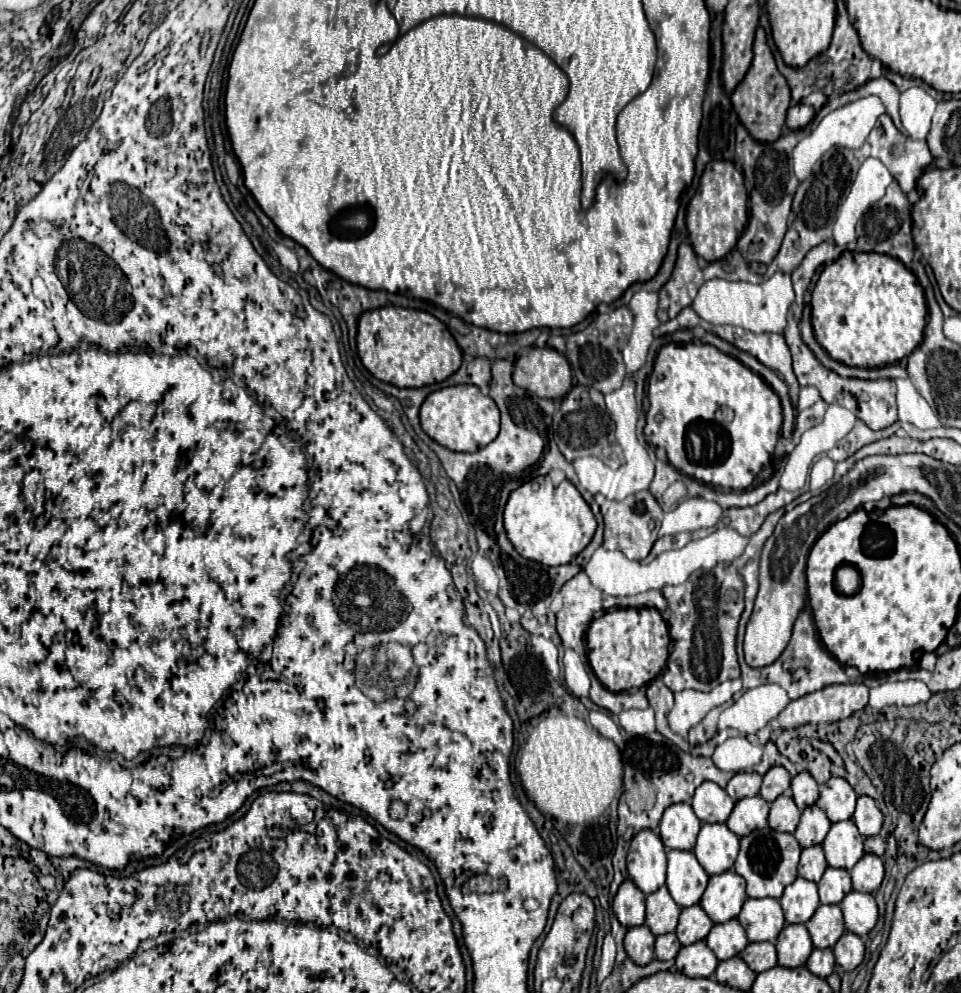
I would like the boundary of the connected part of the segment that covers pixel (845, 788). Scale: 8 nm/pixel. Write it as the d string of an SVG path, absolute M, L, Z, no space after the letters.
M832 776L826 784L822 784L820 798L816 800L816 804L824 810L830 822L850 820L856 808L856 792L844 778Z

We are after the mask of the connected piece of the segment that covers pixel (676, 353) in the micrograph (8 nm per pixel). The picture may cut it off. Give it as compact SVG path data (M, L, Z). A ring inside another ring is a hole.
M670 342L662 346L650 374L648 402L650 406L644 426L646 440L656 448L664 448L670 464L686 476L724 490L746 490L754 482L756 474L774 452L782 428L782 404L772 386L766 384L760 374L752 372L740 360L716 350L710 344ZM722 406L734 412L730 422L716 420L716 410Z

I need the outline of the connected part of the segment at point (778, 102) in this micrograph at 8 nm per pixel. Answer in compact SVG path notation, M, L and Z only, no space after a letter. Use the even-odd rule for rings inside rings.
M762 28L756 30L754 38L754 60L744 76L744 80L736 86L736 90L730 96L734 110L738 112L740 122L746 126L746 130L752 134L752 138L760 142L774 142L782 134L782 126L786 120L786 112L790 106L790 88L784 76L778 72L774 56L766 44L766 32Z

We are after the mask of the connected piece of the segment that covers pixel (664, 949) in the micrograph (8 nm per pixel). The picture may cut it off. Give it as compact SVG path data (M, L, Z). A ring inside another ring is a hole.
M668 932L664 936L656 936L656 946L654 948L656 948L656 958L658 960L672 960L678 954L678 950L682 948L682 944L678 942L674 932Z

